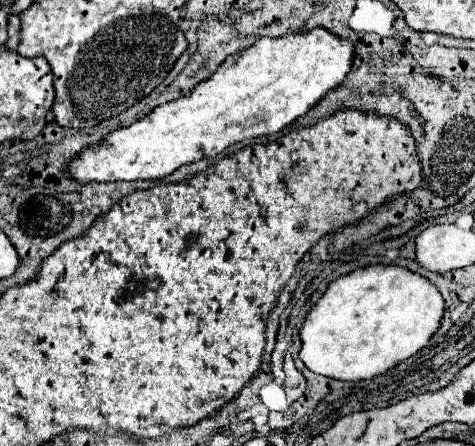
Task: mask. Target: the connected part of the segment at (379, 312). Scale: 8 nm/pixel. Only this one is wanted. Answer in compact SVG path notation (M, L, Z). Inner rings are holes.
M362 266L328 284L328 290L318 298L314 308L306 314L300 330L300 360L314 374L336 380L368 380L394 368L398 362L410 358L428 344L438 330L444 314L444 298L438 288L424 276L402 266Z

